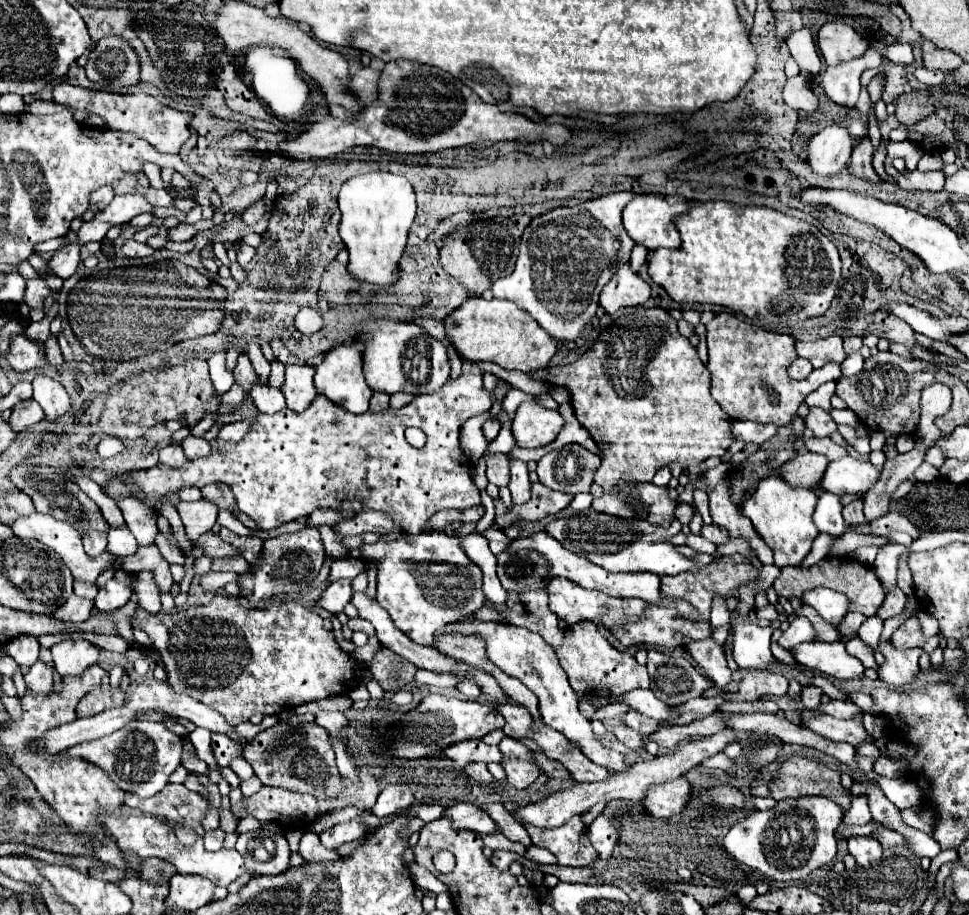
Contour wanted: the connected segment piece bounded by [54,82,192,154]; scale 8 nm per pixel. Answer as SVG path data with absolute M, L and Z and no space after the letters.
M60 82L54 86L54 102L70 106L70 108L84 108L88 112L100 114L110 130L130 132L142 140L146 140L150 146L154 146L158 152L164 154L178 154L180 148L190 138L190 114L176 112L172 108L166 108L158 102L158 98L152 98L148 94L112 94L112 92L100 92L100 90L86 90L78 86L70 86L66 82Z

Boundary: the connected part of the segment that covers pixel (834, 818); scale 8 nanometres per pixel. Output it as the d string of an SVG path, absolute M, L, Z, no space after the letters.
M822 796L786 798L766 812L752 810L748 816L740 818L724 836L724 848L736 862L776 882L804 880L812 870L834 862L834 830L842 822L842 816L842 808Z

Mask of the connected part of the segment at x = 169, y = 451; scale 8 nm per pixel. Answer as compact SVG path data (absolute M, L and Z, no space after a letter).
M166 446L160 450L160 464L170 468L182 468L186 464L186 456L180 446Z

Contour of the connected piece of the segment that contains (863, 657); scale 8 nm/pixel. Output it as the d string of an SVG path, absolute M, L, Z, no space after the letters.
M852 636L850 640L846 640L846 648L848 648L848 652L850 652L852 656L856 656L866 668L878 670L878 664L876 664L876 660L874 660L874 652L872 652L858 636Z

